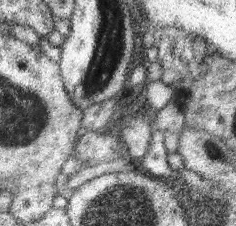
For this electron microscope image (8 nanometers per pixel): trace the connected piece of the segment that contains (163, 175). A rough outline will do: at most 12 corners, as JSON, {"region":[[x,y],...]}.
{"region":[[154,128],[140,169],[181,184],[166,163],[168,149],[162,131]]}

